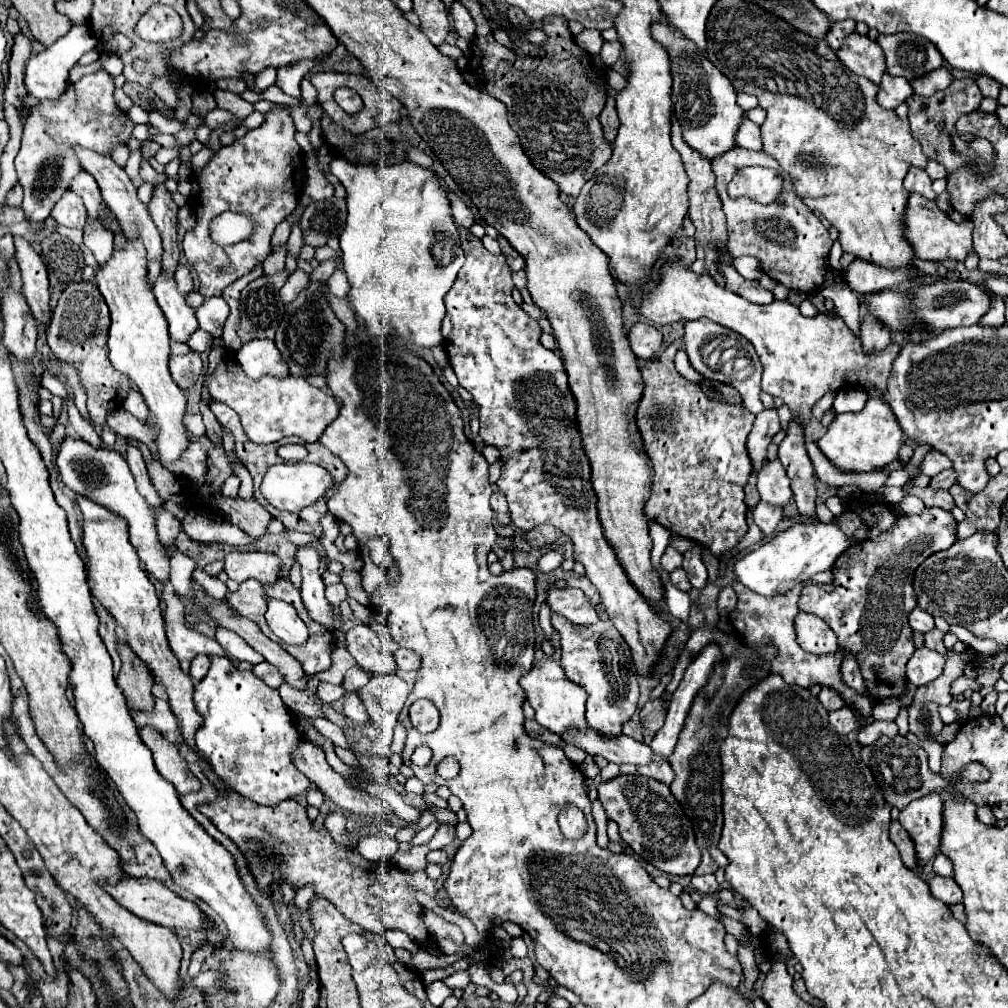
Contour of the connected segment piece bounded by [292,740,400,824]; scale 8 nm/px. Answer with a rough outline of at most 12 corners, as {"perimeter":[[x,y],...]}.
{"perimeter":[[300,740],[292,762],[346,814],[390,814],[382,800],[348,786],[324,750]]}

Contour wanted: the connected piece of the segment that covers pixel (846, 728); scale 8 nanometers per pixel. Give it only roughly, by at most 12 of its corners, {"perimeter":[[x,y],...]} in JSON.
{"perimeter":[[848,706],[830,714],[830,724],[840,734],[856,730],[856,718]]}

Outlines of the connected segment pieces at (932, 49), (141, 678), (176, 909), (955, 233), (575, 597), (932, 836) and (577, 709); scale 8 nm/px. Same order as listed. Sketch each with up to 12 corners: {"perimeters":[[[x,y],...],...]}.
{"perimeters":[[[910,32],[880,34],[886,72],[914,80],[940,68],[942,54]],[[116,644],[122,658],[118,686],[128,706],[152,710],[148,668],[128,648]],[[126,876],[108,894],[166,928],[212,928],[194,902],[162,882]],[[908,196],[904,232],[922,260],[964,260],[972,224]],[[550,588],[548,604],[574,624],[600,620],[580,588]],[[928,794],[900,812],[920,868],[940,846],[942,798]],[[552,658],[520,678],[536,722],[586,726],[584,688]]]}

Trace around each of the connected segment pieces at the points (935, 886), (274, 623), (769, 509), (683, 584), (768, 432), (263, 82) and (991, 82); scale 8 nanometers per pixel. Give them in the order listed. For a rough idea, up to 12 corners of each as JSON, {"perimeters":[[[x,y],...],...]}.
{"perimeters":[[[934,876],[930,892],[944,904],[962,902],[960,886],[952,878]],[[268,600],[266,620],[284,644],[304,644],[308,628],[282,600]],[[760,502],[754,522],[766,536],[776,532],[784,508]],[[682,568],[670,572],[670,582],[688,592],[692,586]],[[776,408],[760,412],[748,436],[754,474],[766,460],[766,448],[780,420]],[[266,68],[256,76],[256,86],[266,90],[276,82],[276,70]],[[986,74],[976,76],[984,96],[998,98],[1000,84]]]}

